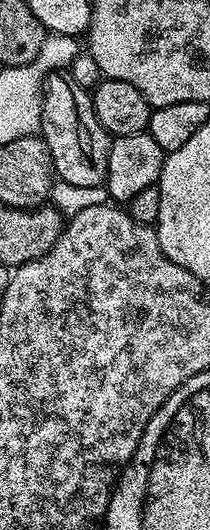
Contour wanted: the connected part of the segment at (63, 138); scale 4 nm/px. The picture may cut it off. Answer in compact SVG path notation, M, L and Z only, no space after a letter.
M55 71L46 77L42 86L40 136L48 143L57 180L81 187L98 187L105 182L112 138L100 119L96 119L93 96L73 81L69 72Z

